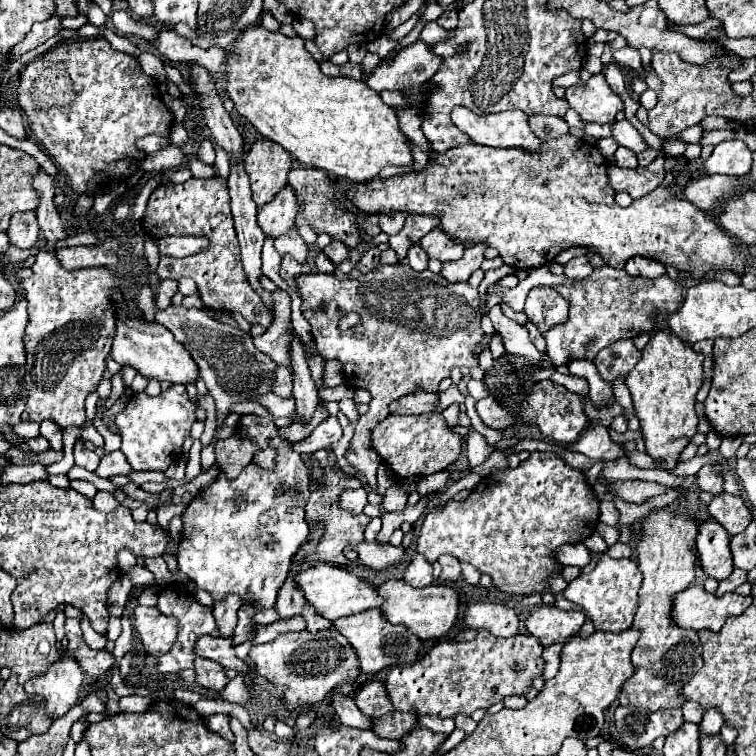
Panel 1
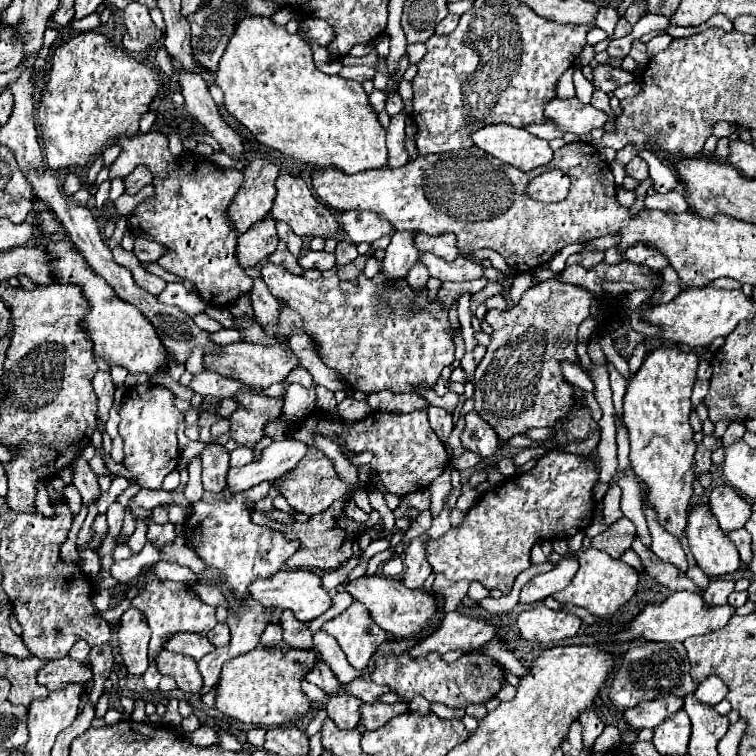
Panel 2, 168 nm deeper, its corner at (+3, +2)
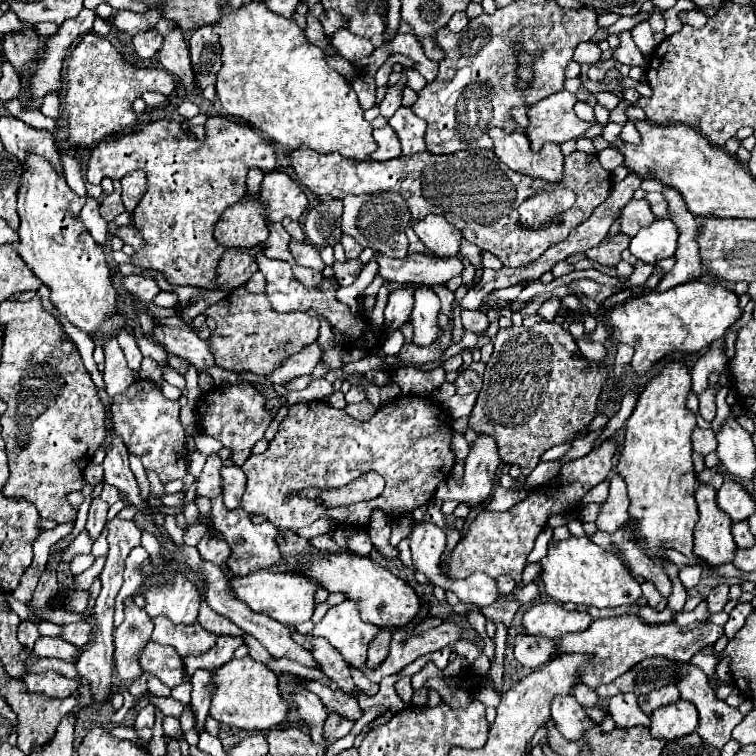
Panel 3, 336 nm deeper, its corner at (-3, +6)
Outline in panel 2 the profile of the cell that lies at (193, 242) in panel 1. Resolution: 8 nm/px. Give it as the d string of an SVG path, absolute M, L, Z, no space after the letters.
M136 237L134 241L134 255L138 261L144 261L144 263L150 263L150 261L156 261L160 255L164 255L164 247L154 243L154 241L148 241L144 237Z

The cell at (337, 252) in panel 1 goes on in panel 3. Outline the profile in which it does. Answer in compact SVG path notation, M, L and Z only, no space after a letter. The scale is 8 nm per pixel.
M290 241L290 251L296 259L298 265L302 267L310 267L310 269L316 269L316 271L322 271L324 269L324 261L320 257L320 251L318 247L310 245L310 243L298 243L298 241Z

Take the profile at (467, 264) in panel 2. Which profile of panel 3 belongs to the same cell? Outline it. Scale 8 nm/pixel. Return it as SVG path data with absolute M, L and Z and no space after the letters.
M410 253L404 259L392 259L386 255L378 257L378 273L394 283L414 283L414 285L438 285L464 271L462 259L458 257L434 257L428 253Z

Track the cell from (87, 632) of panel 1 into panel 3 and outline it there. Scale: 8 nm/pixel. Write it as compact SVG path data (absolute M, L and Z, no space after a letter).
M40 636L32 649L38 657L58 657L70 663L76 663L82 655L82 649L76 649L74 645L59 637Z

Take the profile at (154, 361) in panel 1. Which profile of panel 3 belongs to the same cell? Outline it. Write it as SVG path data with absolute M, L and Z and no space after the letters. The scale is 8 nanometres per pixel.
M30 153L30 159L26 161L26 169L24 169L24 177L22 177L22 185L18 189L18 215L20 215L20 245L18 245L18 253L22 255L22 259L26 261L26 265L30 265L30 269L36 273L36 277L50 287L50 301L52 305L60 311L60 315L64 315L74 327L78 327L80 331L88 333L90 337L94 337L96 345L104 345L108 341L108 337L104 337L104 331L110 331L112 337L116 337L116 333L120 329L124 329L126 325L126 317L118 313L116 303L118 303L118 293L112 285L112 275L110 269L106 265L106 257L102 247L92 239L90 231L82 225L78 213L84 205L84 197L78 197L64 181L64 177L58 177L58 173L54 173L52 165L48 165L46 159Z

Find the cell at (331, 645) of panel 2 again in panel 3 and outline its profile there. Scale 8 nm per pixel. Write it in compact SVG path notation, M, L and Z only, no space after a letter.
M350 667L350 675L352 675L352 679L354 679L356 687L358 687L364 695L374 695L374 693L378 693L378 683L372 683L372 681L364 675L364 671L362 671L362 669Z

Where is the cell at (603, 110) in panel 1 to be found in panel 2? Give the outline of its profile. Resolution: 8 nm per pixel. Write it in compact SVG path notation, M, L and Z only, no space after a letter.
M554 97L552 101L548 101L548 105L544 105L544 117L546 121L558 125L560 131L576 135L590 133L592 129L602 127L608 121L606 113L594 109L592 105L580 103L576 97Z

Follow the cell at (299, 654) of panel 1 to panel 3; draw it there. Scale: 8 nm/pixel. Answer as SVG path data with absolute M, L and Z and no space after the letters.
M250 655L242 659L230 659L226 665L218 667L214 673L214 683L216 691L212 697L210 715L224 725L234 725L250 731L268 731L288 717L290 705L280 693L278 675L264 663L254 661Z

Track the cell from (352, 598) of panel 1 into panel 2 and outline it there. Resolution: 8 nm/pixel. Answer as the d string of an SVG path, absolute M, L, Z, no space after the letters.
M282 569L278 573L274 573L272 577L258 577L250 587L248 593L254 601L258 601L264 607L272 607L278 611L286 611L290 609L294 613L294 617L302 623L314 621L318 615L322 615L330 605L330 595L322 589L320 585L320 575L310 573L310 571L294 571L294 569Z

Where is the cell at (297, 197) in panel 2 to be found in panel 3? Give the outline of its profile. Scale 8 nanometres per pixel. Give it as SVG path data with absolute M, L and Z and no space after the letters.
M284 171L266 173L260 187L260 195L262 201L268 203L266 217L270 221L282 221L284 217L300 221L300 217L304 217L310 207L302 187Z

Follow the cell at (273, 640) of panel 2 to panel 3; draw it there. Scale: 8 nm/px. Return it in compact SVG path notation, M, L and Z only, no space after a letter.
M330 713L326 719L326 739L336 741L336 739L348 735L352 727L354 727L352 719L342 717L340 713Z

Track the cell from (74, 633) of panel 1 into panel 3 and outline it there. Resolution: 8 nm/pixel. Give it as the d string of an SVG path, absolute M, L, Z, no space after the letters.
M42 671L42 673L34 673L34 675L26 675L24 683L28 687L28 691L34 693L46 693L48 697L68 697L72 695L78 687L80 687L80 677L66 677L62 673L56 671Z

